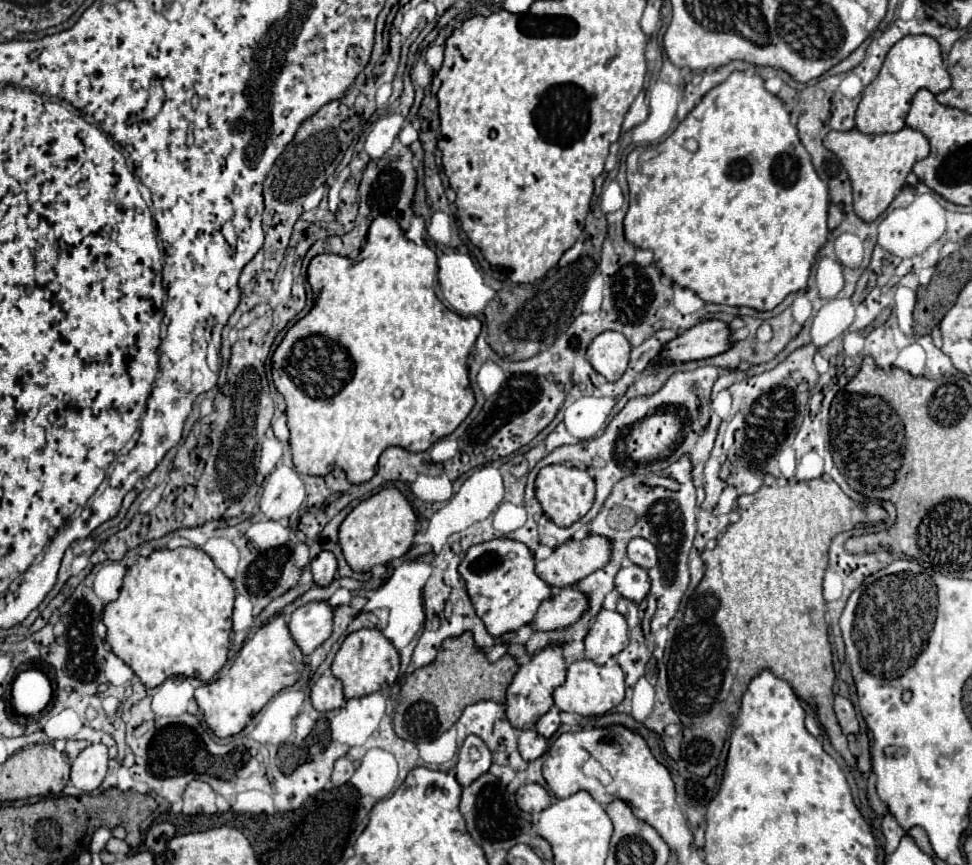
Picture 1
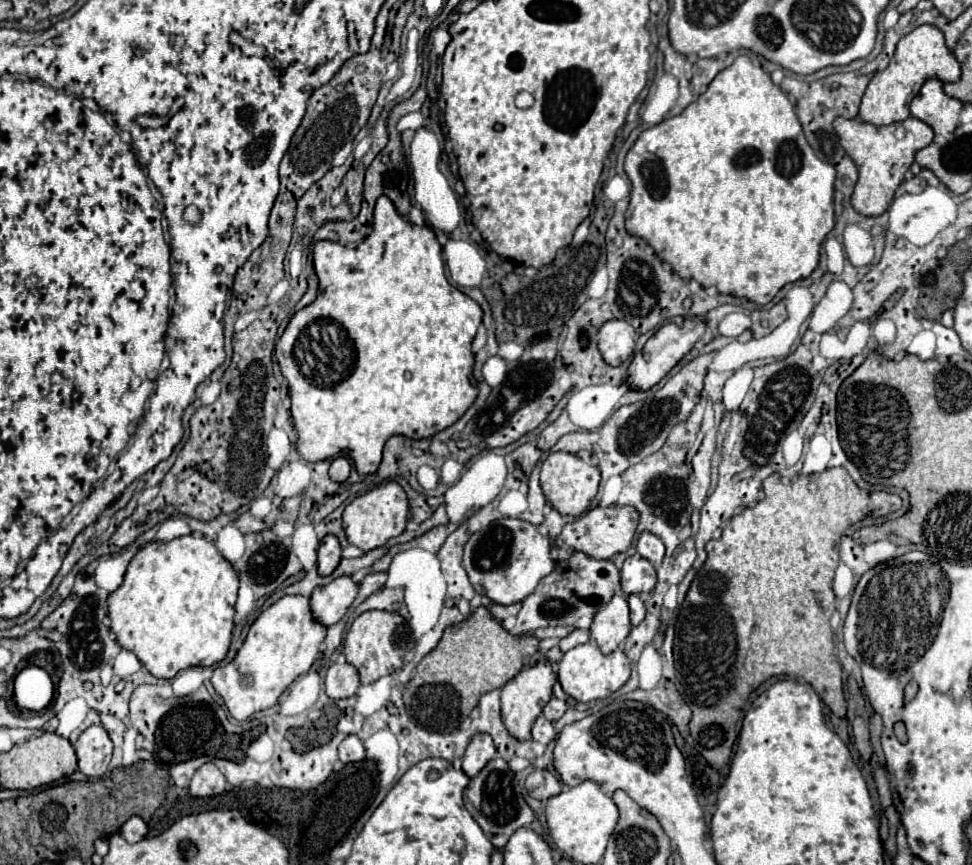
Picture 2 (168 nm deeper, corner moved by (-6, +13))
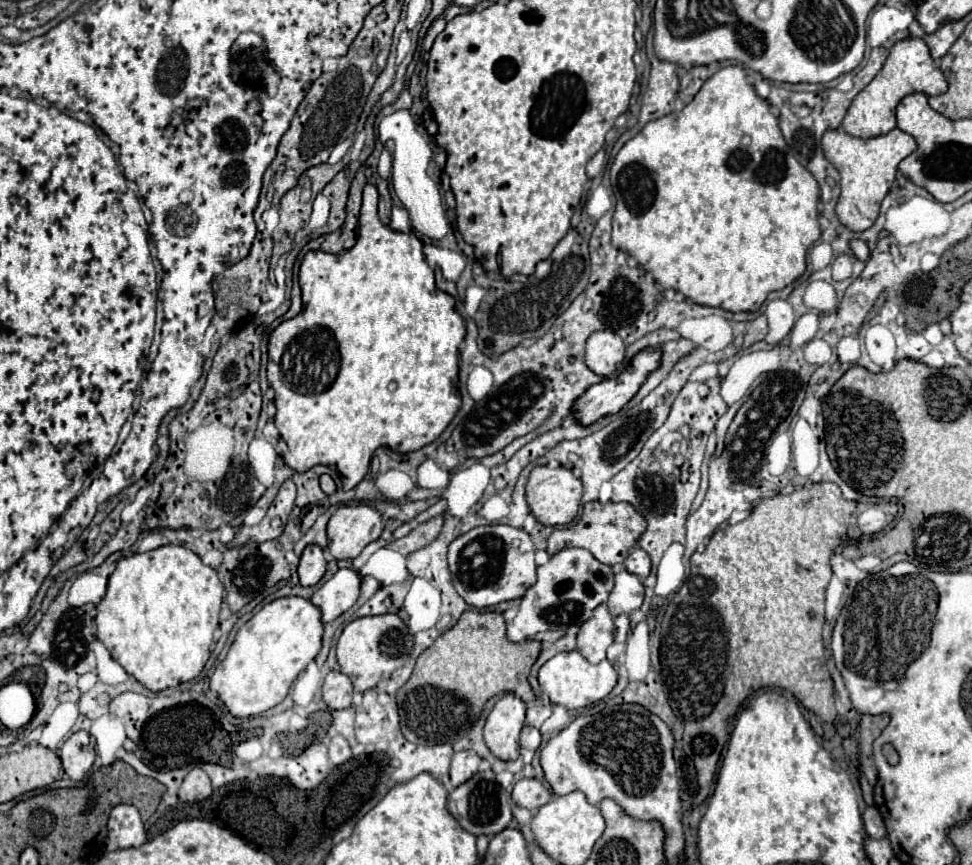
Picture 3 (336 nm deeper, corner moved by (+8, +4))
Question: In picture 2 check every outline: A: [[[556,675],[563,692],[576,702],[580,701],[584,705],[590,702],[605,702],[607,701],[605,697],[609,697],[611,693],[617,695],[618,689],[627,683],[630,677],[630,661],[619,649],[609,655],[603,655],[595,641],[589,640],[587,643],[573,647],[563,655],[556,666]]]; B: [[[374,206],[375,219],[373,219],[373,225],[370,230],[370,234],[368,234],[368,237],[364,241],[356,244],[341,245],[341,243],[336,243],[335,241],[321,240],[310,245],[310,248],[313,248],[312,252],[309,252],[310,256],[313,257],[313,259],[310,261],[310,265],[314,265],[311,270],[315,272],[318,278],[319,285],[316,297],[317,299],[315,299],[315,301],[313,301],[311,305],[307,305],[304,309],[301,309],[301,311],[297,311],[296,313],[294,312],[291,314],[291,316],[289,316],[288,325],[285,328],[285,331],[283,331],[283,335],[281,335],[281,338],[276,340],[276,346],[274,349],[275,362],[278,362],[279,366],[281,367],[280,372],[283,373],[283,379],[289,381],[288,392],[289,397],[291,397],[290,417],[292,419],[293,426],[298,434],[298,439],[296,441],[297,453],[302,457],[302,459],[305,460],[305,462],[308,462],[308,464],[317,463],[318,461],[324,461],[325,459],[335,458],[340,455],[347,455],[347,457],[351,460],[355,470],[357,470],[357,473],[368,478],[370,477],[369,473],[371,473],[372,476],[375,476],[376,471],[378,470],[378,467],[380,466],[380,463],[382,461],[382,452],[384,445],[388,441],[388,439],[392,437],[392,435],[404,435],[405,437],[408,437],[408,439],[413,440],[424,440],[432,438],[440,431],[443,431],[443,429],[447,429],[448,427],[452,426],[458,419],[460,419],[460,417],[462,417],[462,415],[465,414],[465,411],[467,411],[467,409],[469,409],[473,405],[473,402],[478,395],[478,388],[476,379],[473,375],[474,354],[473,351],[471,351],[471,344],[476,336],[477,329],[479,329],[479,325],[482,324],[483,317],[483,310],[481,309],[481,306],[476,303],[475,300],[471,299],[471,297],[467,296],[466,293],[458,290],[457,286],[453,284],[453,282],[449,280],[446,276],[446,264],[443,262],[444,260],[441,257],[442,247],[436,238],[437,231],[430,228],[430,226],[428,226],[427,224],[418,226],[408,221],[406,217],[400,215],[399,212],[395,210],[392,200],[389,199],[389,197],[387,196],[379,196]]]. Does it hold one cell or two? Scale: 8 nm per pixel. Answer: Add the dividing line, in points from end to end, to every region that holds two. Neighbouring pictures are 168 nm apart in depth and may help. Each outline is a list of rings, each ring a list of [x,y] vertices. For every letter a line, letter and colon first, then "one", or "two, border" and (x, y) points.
A: one
B: one

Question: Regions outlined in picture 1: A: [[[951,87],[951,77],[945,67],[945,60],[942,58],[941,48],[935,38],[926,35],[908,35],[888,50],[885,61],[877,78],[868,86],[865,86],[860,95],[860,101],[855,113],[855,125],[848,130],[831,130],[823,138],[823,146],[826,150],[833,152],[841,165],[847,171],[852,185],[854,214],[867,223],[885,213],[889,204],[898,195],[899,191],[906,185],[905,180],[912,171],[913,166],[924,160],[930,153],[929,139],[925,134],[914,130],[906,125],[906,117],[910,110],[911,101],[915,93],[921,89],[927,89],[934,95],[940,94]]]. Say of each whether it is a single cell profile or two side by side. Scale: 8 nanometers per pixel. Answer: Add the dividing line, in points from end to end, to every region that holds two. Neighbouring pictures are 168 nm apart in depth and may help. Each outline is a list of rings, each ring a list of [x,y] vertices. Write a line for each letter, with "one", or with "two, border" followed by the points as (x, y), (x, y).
A: two, border (905, 124), (897, 131), (884, 133), (865, 133), (853, 127)

